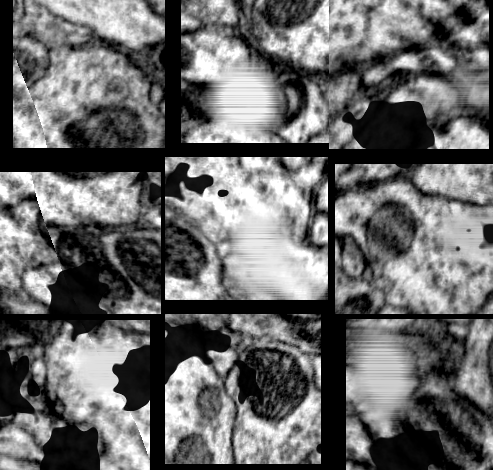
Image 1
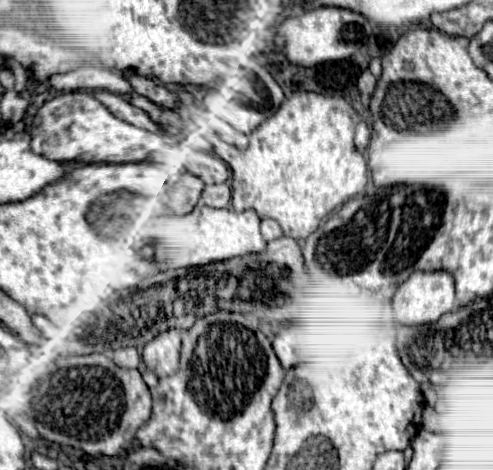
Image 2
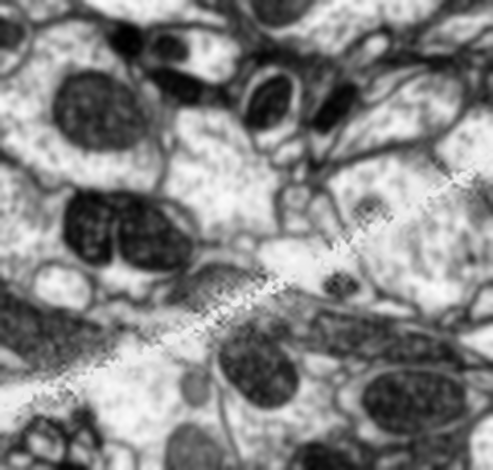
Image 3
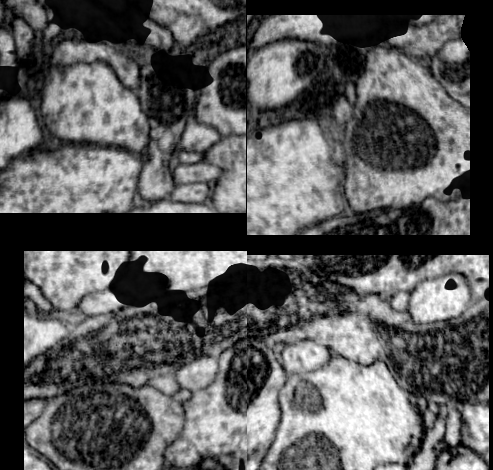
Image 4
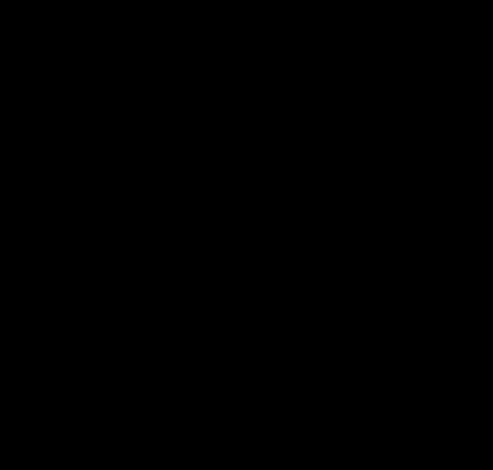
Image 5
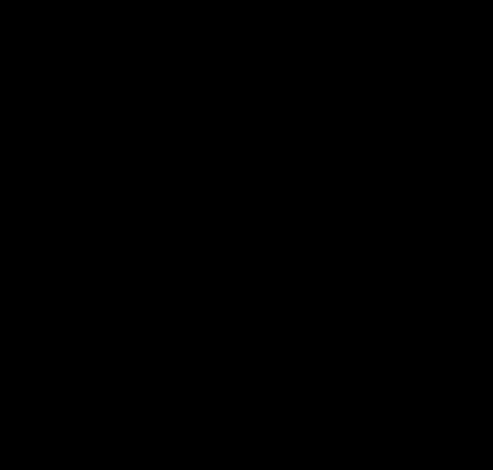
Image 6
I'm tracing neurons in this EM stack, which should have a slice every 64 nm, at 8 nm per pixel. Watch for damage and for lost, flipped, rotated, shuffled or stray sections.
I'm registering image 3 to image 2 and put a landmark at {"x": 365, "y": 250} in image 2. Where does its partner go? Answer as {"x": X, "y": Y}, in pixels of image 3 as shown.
{"x": 139, "y": 250}

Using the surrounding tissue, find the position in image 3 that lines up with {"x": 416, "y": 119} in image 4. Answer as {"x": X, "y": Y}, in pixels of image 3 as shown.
{"x": 64, "y": 90}

